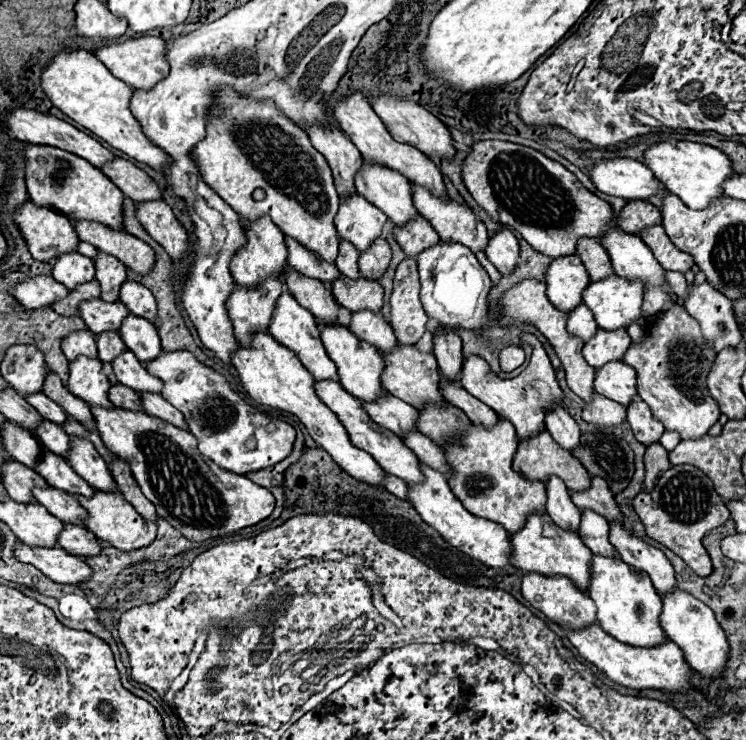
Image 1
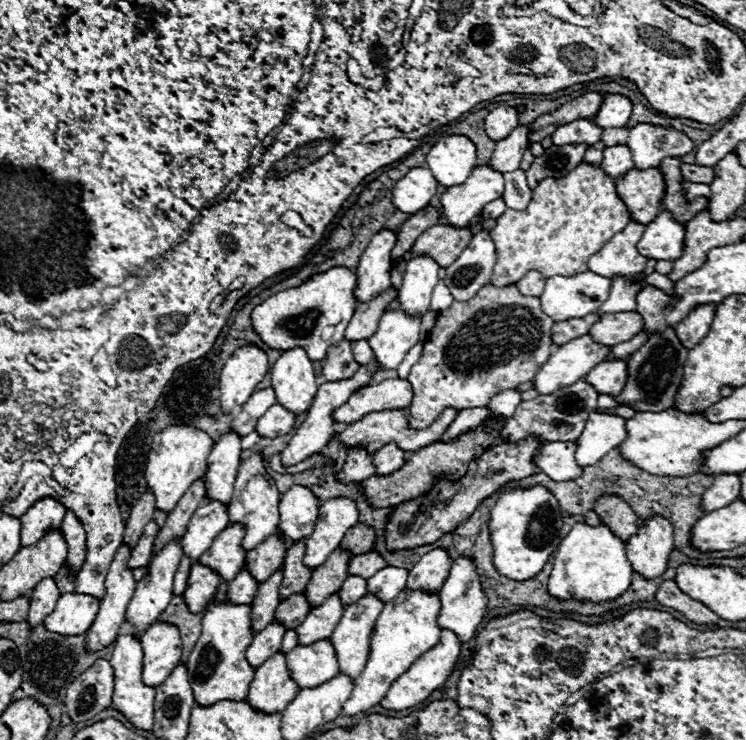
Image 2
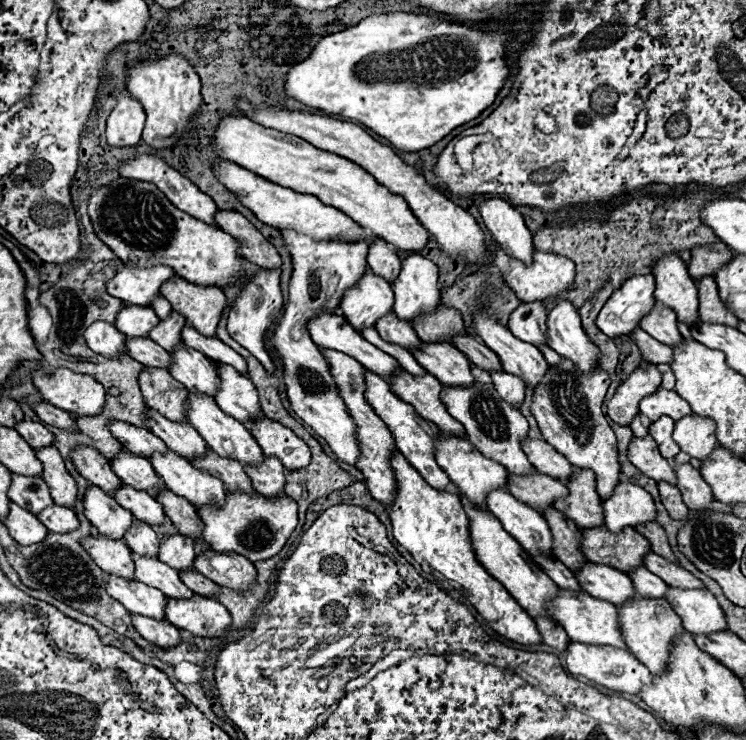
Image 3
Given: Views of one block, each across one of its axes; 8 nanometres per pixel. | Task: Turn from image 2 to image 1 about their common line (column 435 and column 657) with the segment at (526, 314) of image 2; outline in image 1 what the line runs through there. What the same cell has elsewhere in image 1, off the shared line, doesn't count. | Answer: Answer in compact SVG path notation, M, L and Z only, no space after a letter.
M674 306L670 310L664 310L664 320L660 324L646 326L644 342L632 344L624 356L624 362L638 372L638 396L652 408L654 418L658 418L658 422L662 422L666 430L678 432L682 440L696 440L706 436L720 418L720 410L706 390L706 376L714 364L714 358L716 354L704 340L700 324L682 306Z

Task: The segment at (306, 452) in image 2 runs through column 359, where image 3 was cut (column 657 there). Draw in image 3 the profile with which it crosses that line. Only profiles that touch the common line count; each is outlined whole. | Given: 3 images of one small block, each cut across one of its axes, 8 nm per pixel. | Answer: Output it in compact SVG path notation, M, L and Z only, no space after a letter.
M654 366L648 370L636 368L608 402L608 418L620 426L630 426L630 422L638 416L640 400L654 394L660 388L660 382L662 374Z

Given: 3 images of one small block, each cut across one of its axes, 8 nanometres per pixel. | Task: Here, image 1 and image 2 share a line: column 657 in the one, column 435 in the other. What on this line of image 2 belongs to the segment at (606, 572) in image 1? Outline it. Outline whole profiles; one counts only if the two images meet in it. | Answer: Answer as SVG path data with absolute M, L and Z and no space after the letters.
M402 590L392 602L384 604L384 610L378 616L372 640L370 640L370 658L368 664L364 666L362 674L356 678L356 688L344 704L344 714L358 714L364 712L366 708L378 704L390 684L404 674L412 662L434 648L440 640L442 628L438 626L438 610L440 610L440 596L438 592L424 592L424 590Z

